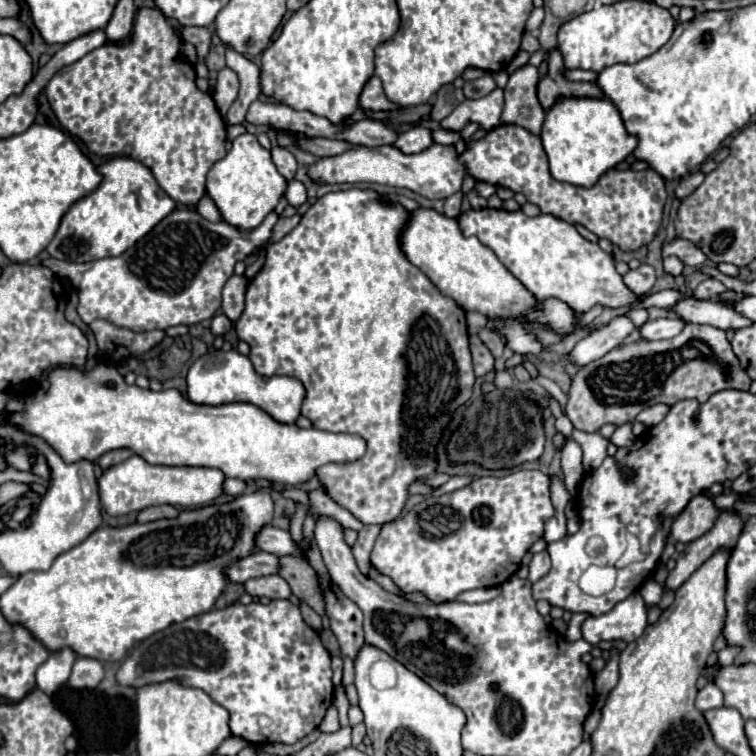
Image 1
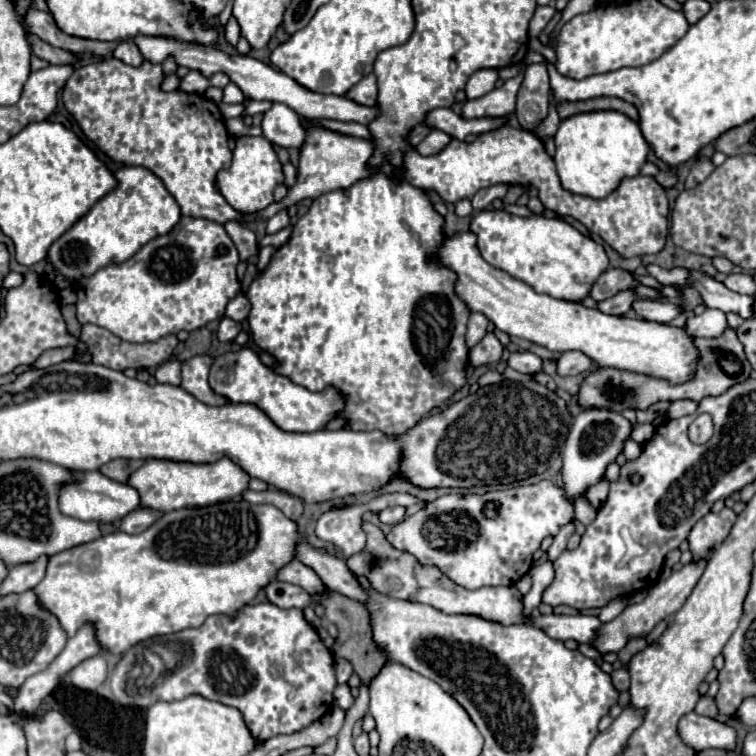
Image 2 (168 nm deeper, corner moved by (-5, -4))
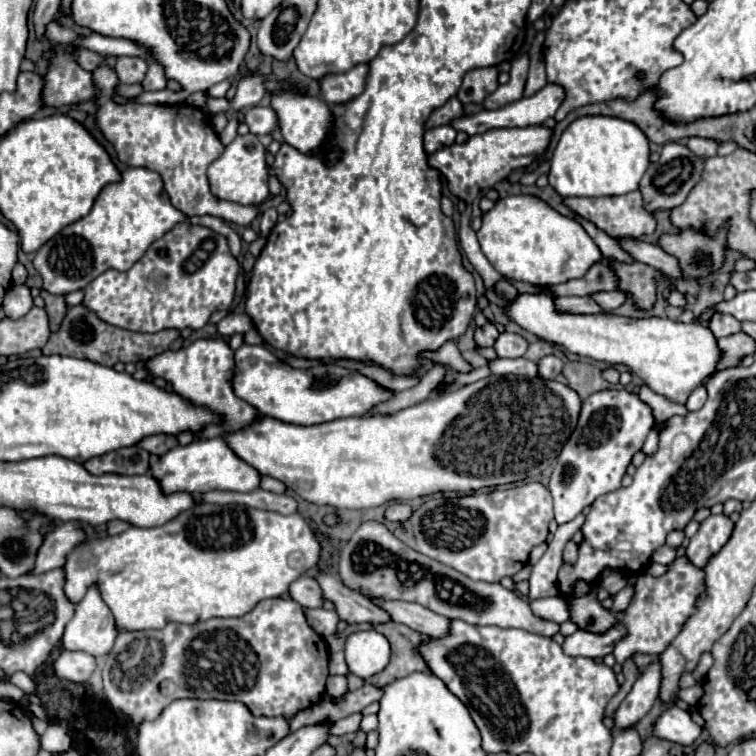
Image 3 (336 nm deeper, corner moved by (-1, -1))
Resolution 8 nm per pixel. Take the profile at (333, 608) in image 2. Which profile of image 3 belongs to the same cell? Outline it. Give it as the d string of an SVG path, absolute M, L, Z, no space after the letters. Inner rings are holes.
M391 621L375 625L375 629L389 639L389 643L391 643L391 661L385 667L385 671L381 671L379 675L367 679L367 683L387 685L395 679L407 677L413 671L429 673L429 667L425 665L425 659L421 657L421 653L417 653L417 645L421 645L421 641L429 641L429 635L417 633L417 631L409 629L407 625L391 623Z

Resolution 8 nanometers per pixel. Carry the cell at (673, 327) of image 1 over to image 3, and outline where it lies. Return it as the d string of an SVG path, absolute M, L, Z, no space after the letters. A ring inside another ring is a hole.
M713 315L713 319L707 323L709 329L713 331L713 335L719 339L719 337L727 337L727 335L733 335L733 333L739 333L741 331L741 323L731 317L731 315Z

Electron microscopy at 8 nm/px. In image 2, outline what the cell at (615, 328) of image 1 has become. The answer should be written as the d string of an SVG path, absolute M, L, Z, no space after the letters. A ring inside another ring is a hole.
M571 350L571 352L563 352L561 358L557 360L557 372L561 376L577 376L585 370L589 370L595 362L589 360L583 352L577 352L577 350Z

